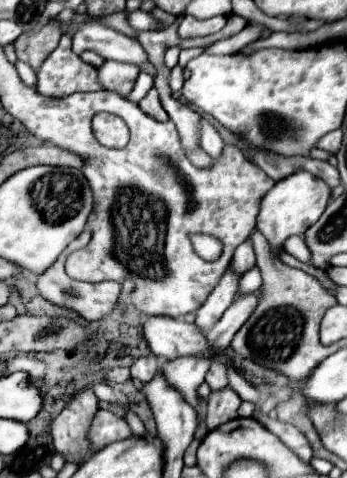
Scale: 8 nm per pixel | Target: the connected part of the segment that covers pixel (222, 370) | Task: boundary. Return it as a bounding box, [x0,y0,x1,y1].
[206,360,228,390]

